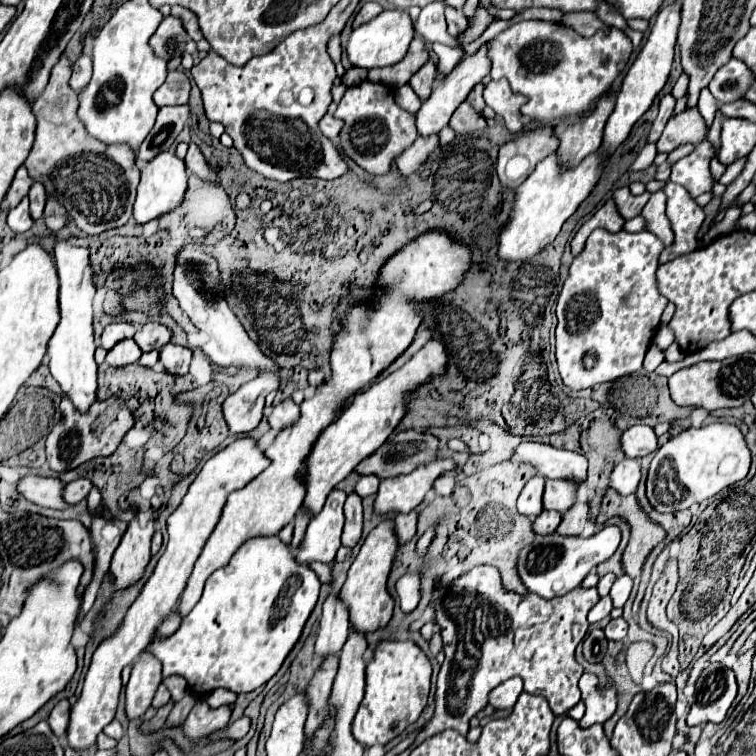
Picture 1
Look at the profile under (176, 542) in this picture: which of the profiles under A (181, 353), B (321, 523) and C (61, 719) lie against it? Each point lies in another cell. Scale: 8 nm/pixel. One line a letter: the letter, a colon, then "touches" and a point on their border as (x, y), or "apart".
A: apart
B: apart
C: touches (67, 723)

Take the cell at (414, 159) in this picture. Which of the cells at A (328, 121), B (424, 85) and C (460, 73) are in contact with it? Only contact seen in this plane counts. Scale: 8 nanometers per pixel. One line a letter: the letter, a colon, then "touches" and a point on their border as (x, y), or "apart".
A: apart
B: apart
C: touches (428, 135)

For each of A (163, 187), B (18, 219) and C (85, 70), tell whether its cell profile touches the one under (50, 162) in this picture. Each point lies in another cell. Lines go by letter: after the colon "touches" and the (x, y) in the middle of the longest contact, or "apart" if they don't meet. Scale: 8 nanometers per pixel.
A: touches (135, 195)
B: apart
C: touches (69, 80)

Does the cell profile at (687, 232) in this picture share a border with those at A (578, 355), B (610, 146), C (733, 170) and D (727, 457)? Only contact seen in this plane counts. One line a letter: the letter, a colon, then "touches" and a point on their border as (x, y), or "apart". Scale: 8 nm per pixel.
A: touches (659, 255)
B: apart
C: apart
D: apart

